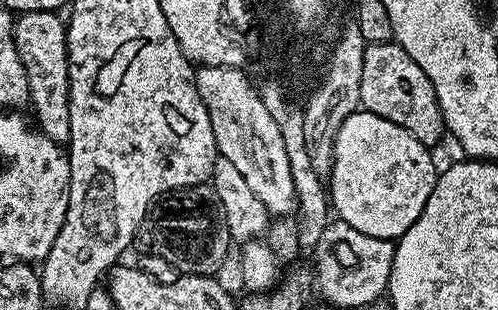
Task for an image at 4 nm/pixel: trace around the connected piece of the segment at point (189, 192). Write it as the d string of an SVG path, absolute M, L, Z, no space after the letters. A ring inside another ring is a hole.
M210 184L185 186L182 190L173 191L172 196L159 198L144 216L136 242L143 246L145 253L172 264L181 275L217 275L232 247L222 205ZM194 218L199 218L199 222L194 222Z

